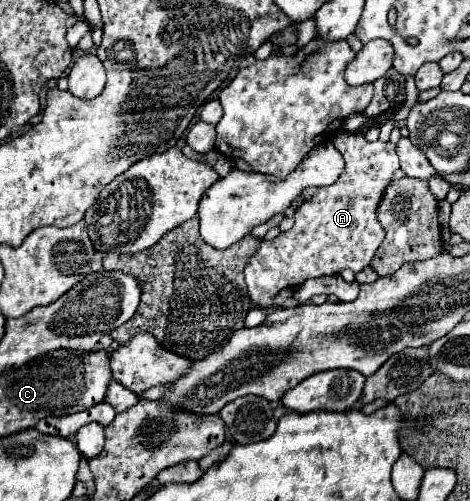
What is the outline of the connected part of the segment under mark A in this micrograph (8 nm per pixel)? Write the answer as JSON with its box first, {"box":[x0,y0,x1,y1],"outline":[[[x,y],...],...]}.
{"box":[244,130,400,308],"outline":[[[342,130],[334,138],[334,146],[346,162],[340,178],[320,188],[314,198],[296,210],[294,226],[288,232],[278,234],[270,242],[262,240],[258,252],[244,268],[250,300],[260,308],[272,308],[282,288],[296,288],[308,278],[332,276],[344,268],[350,268],[354,274],[362,272],[384,240],[384,228],[376,218],[376,210],[384,190],[392,182],[392,174],[400,168],[394,144],[368,142],[364,134]]]}

